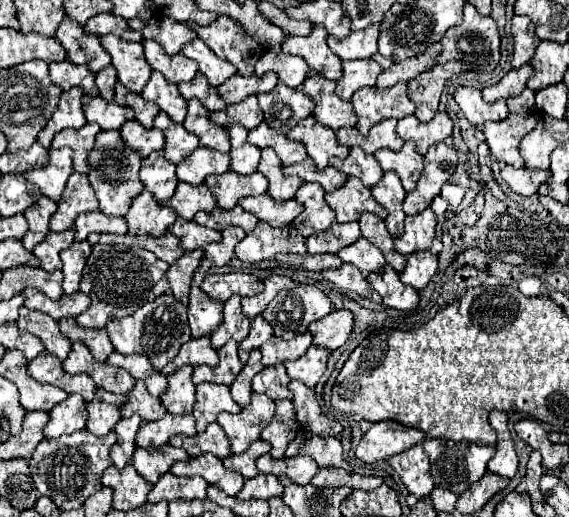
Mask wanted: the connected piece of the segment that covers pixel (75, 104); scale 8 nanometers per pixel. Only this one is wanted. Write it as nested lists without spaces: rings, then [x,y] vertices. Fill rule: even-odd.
[[[72,87],[70,91],[64,91],[60,95],[60,103],[58,103],[58,111],[54,111],[52,119],[48,121],[48,125],[38,133],[38,143],[44,145],[44,149],[50,149],[52,137],[68,127],[82,127],[86,123],[86,117],[82,113],[82,99],[84,91],[80,91],[78,87]]]

